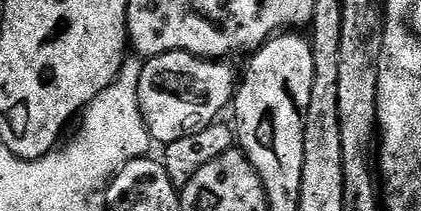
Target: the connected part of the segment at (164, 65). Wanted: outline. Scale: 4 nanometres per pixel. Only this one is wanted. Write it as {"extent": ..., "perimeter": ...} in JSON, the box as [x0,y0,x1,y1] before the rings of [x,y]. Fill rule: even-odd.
{"extent":[139,51,237,145],"perimeter":[[[174,51],[159,55],[156,59],[144,62],[140,77],[139,101],[144,125],[156,144],[166,145],[189,137],[189,133],[201,133],[201,129],[216,122],[223,110],[232,106],[237,90],[237,71],[230,67],[230,62],[214,59],[199,59],[188,51]]]}

